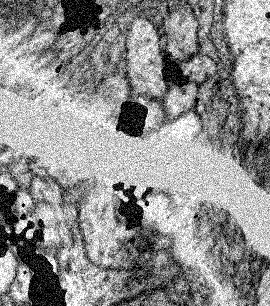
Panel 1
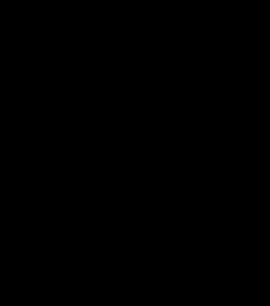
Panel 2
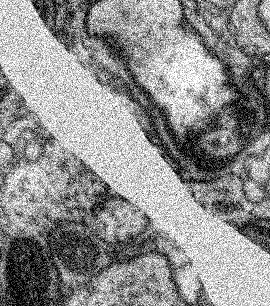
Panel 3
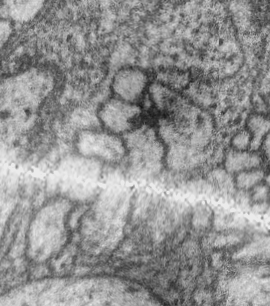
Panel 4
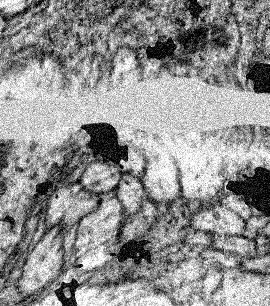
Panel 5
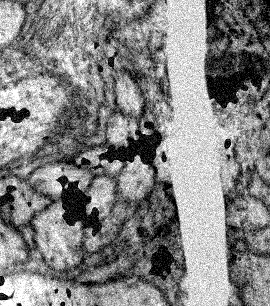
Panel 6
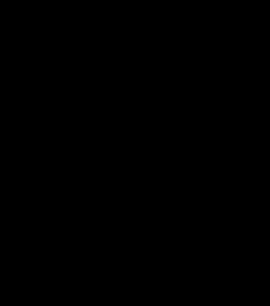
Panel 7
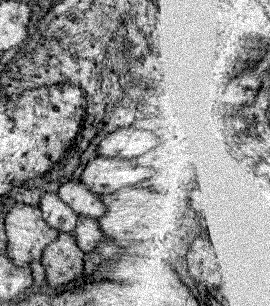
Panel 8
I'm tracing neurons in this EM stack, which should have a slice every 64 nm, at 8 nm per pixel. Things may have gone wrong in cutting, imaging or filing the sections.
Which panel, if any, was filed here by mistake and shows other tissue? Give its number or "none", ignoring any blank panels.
3

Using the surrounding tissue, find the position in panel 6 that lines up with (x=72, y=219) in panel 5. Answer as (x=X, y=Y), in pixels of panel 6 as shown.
(x=22, y=208)

